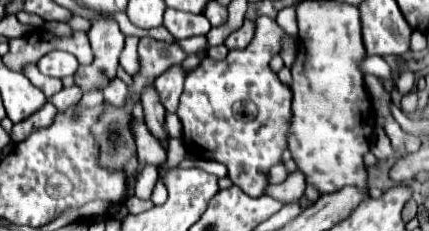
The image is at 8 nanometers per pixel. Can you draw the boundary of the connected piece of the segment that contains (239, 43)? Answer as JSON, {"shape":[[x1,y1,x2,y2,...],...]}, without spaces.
{"shape":[[245,20,245,24,239,30,235,30,233,34,229,34,229,38,225,40,227,50,243,50,243,48,247,48,247,44,251,42,251,34,253,32,255,32,253,22]]}

